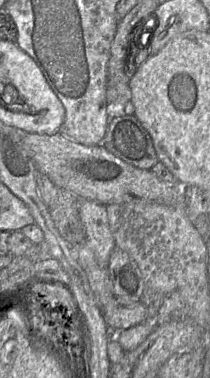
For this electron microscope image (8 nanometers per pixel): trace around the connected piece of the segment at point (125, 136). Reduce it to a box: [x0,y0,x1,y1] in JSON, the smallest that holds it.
[101,114,159,170]

